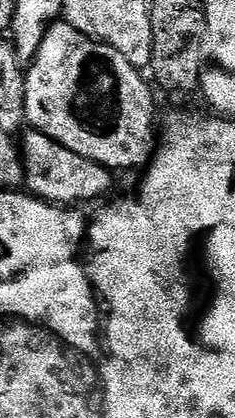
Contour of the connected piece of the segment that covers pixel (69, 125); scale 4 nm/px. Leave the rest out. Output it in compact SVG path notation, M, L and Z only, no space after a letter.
M56 20L47 27L38 55L25 73L25 110L27 122L34 129L57 140L69 152L77 152L77 156L85 156L85 160L93 160L112 172L138 171L151 161L157 149L155 94L139 75L142 73L117 48L85 36L65 20Z

